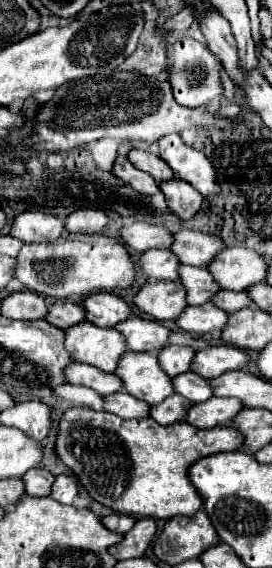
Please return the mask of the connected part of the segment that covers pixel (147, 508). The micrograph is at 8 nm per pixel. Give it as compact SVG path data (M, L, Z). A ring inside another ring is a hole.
M70 408L60 420L60 432L56 442L56 452L60 460L70 468L70 472L80 480L88 494L112 508L118 514L130 516L152 516L152 518L172 518L172 516L192 516L202 508L202 496L196 492L188 480L188 468L210 454L232 452L244 448L244 436L234 426L216 428L196 428L188 422L174 422L170 426L160 426L152 418L144 420L122 420L110 412L96 412L92 408Z

